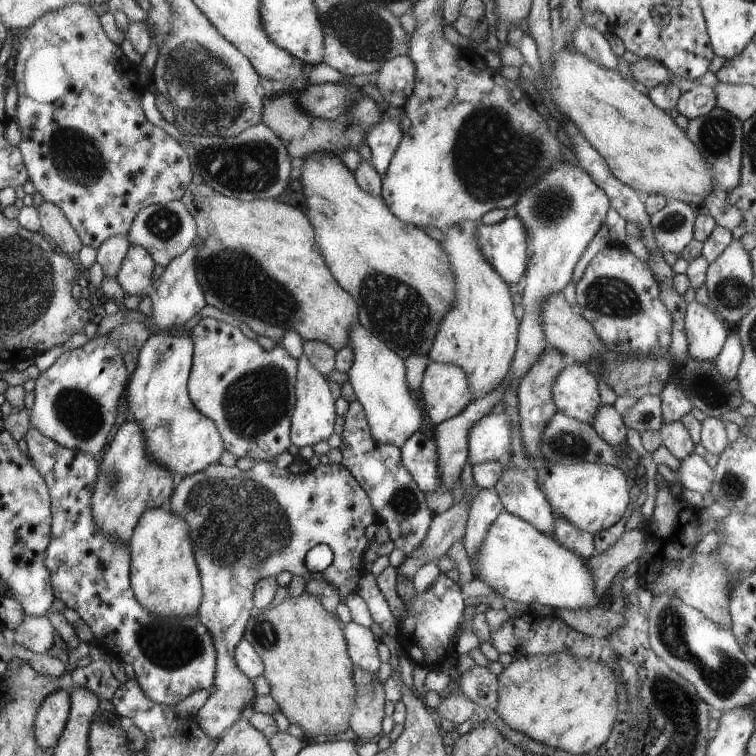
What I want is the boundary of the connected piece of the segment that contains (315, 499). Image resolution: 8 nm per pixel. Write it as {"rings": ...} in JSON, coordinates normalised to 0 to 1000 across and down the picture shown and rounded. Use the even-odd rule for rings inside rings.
{"rings":[[[340,610],[331,622],[317,622],[312,615],[300,618],[291,612],[279,614],[269,623],[245,630],[230,646],[221,671],[233,683],[243,685],[251,696],[254,725],[259,737],[259,749],[266,765],[267,799],[261,816],[279,836],[290,864],[288,888],[284,890],[286,913],[278,919],[270,934],[258,944],[259,952],[280,976],[291,976],[315,951],[333,938],[333,926],[339,915],[332,897],[310,878],[311,857],[321,845],[327,825],[337,811],[336,786],[343,767],[364,765],[370,757],[381,755],[389,767],[431,767],[447,778],[450,799],[463,786],[471,784],[479,763],[479,735],[484,725],[481,701],[487,693],[500,687],[484,647],[466,630],[464,622],[450,614],[421,615],[397,627],[370,622],[356,610]],[[419,720],[431,720],[442,730],[442,741],[426,757],[410,757],[405,751],[405,733]]]}

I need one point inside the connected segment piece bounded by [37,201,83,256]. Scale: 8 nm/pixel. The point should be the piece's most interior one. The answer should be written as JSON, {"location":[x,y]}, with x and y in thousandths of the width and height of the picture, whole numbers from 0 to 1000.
{"location":[71,296]}

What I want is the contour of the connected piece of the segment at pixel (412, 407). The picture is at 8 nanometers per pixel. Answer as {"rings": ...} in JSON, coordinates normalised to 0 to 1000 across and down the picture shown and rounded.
{"rings":[[[474,429],[460,442],[460,458],[468,463],[468,479],[460,489],[460,505],[468,513],[471,530],[476,530],[484,546],[487,566],[497,587],[513,587],[529,593],[558,566],[563,558],[561,542],[545,521],[538,497],[534,497],[534,475],[519,466],[501,446],[496,446],[480,429]]]}

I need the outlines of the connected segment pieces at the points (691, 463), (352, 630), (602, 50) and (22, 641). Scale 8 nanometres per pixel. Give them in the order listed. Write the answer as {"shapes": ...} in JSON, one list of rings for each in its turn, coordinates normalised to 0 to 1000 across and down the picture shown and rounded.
{"shapes":[[[[918,599],[913,601],[910,606],[899,610],[897,624],[896,632],[901,646],[921,648],[926,653],[939,651],[939,643],[944,638],[944,619],[940,619],[931,606]]],[[[463,821],[455,831],[455,844],[460,852],[460,865],[471,870],[478,884],[487,886],[495,901],[500,901],[497,892],[504,876],[495,837],[488,831]]],[[[770,29],[759,42],[757,42],[757,61],[762,69],[772,71],[775,77],[791,82],[804,93],[812,93],[819,87],[819,73],[813,73],[799,45],[791,42],[788,37],[778,34]]],[[[33,812],[26,828],[16,831],[21,852],[42,862],[58,865],[71,852],[71,841],[75,835],[61,815],[45,817]]]]}

